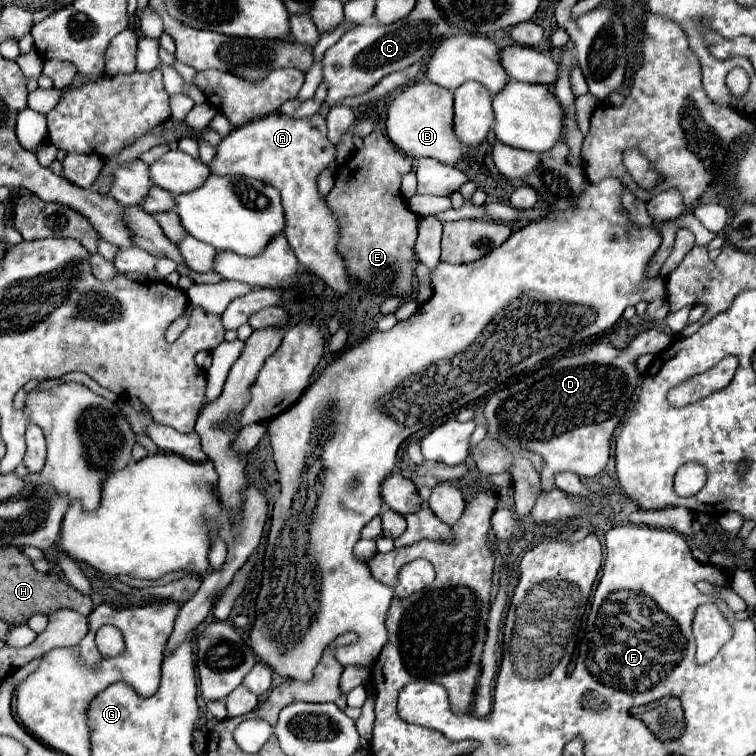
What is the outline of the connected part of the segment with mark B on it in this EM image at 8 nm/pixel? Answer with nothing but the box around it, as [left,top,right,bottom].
[385,82,467,164]

